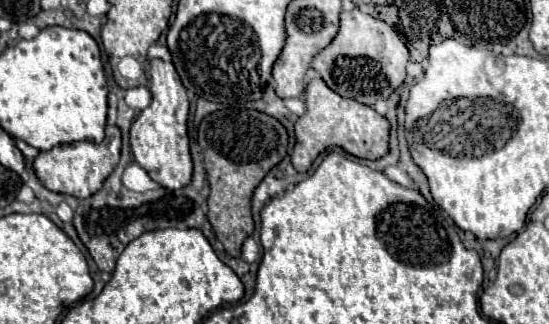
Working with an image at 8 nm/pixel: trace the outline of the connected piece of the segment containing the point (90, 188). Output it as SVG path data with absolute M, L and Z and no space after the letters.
M106 125L106 137L102 143L78 141L72 145L56 145L50 151L40 151L40 155L34 159L34 171L46 189L84 199L100 189L108 173L116 167L118 159L120 159L120 129L116 125Z

